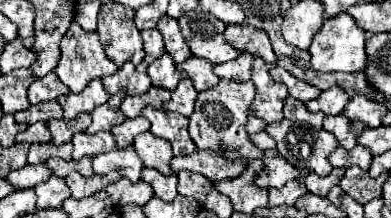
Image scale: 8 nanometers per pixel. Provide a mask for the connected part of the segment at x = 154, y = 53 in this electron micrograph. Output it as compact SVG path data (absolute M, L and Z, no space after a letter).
M151 29L151 31L141 31L141 37L143 37L143 45L145 45L145 59L143 63L137 67L141 73L147 71L147 67L159 59L163 53L165 53L165 45L163 45L163 37L157 29Z

